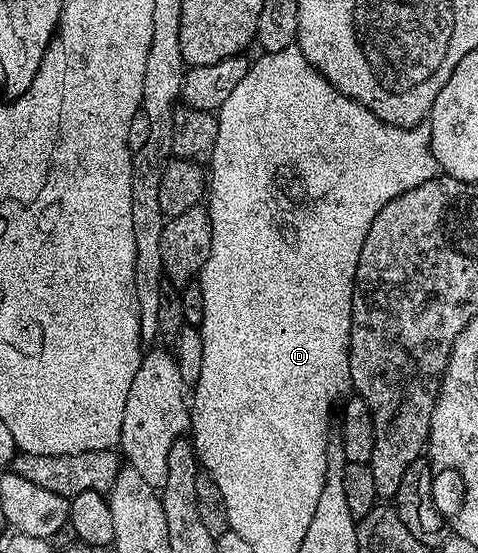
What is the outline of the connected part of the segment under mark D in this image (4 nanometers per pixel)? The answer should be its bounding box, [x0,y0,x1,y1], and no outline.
[191,45,439,537]

